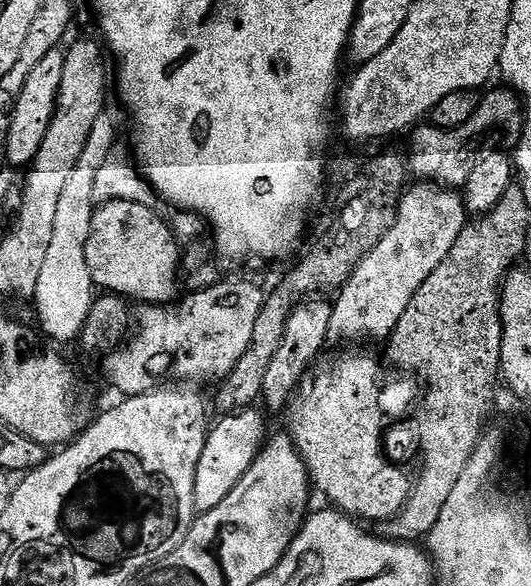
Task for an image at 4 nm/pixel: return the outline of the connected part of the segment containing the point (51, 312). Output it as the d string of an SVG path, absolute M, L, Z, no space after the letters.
M102 112L95 122L91 138L87 138L87 146L83 154L79 154L79 162L75 162L75 170L71 170L67 177L57 203L51 247L47 249L43 261L43 271L39 274L39 286L35 297L37 316L41 319L40 331L46 337L49 335L50 341L76 341L85 329L85 323L93 309L95 285L91 278L91 270L87 270L87 238L91 238L91 218L95 207L95 174L99 174L99 166L103 166L103 162L111 158L112 152L109 151L117 140L117 120L111 112Z

